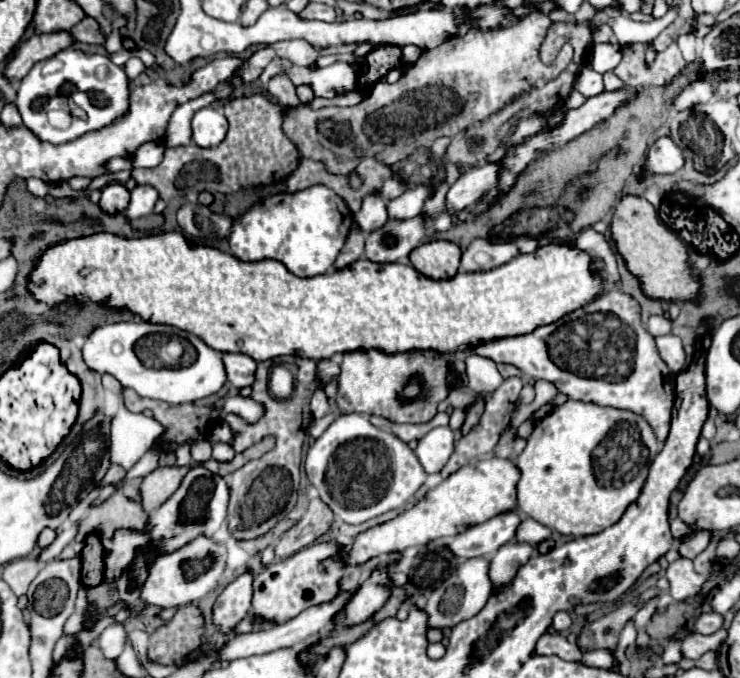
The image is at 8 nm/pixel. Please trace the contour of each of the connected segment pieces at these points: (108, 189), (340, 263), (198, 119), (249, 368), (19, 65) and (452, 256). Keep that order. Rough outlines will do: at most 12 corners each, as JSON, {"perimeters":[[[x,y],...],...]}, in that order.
{"perimeters":[[[122,183],[102,189],[98,205],[106,215],[128,207],[128,189]],[[350,231],[346,245],[334,261],[344,269],[364,253],[364,233]],[[214,107],[192,119],[192,139],[200,147],[222,143],[228,121]],[[222,353],[226,377],[242,389],[254,383],[256,361]],[[70,31],[32,35],[4,73],[18,83],[34,63],[72,47]],[[428,241],[410,253],[412,265],[430,279],[452,279],[460,247]]]}

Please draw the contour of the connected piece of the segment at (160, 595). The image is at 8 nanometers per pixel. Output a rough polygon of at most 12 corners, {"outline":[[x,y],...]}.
{"outline":[[206,537],[154,559],[140,599],[164,609],[216,587],[226,549]]}

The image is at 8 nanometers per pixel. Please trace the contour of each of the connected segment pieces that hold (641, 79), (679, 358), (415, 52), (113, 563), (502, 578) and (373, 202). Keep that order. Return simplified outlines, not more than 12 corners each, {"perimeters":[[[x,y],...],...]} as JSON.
{"perimeters":[[[642,43],[622,49],[614,73],[632,85],[666,85],[670,77],[660,77],[646,67]],[[676,335],[656,337],[660,357],[678,375],[686,353]],[[415,45],[402,49],[402,61],[405,65],[414,64],[422,50]],[[118,531],[106,547],[104,579],[116,579],[148,545],[142,531]],[[508,541],[494,553],[488,577],[494,589],[508,585],[534,547]],[[368,195],[354,215],[366,233],[388,221],[380,195]]]}

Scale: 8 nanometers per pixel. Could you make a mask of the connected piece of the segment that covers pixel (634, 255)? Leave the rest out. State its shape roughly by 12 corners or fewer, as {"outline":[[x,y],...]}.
{"outline":[[624,195],[610,231],[646,297],[698,299],[688,245]]}

